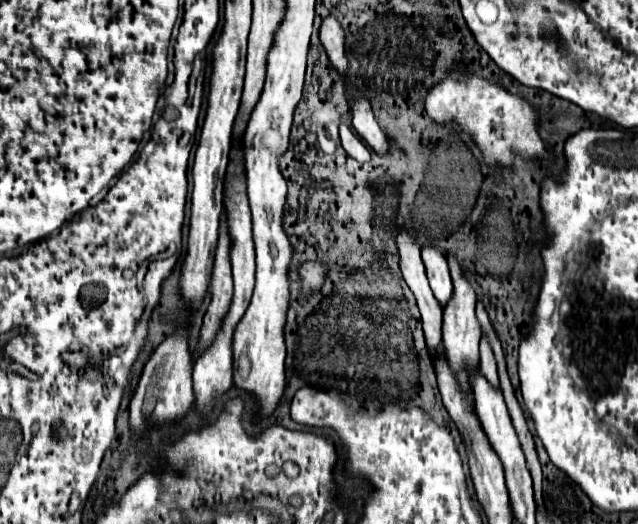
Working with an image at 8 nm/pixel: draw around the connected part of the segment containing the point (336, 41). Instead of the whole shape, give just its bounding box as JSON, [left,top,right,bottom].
[320,16,348,70]

